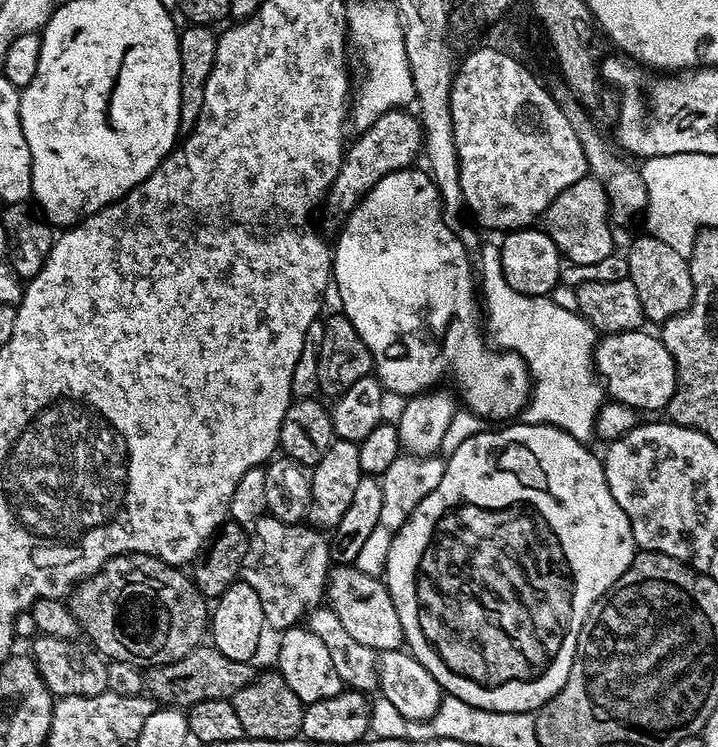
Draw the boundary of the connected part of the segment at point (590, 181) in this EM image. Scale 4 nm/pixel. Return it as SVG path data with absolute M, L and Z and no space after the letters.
M587 175L566 187L544 215L544 230L560 250L561 257L576 265L594 264L615 251L606 190L596 177Z

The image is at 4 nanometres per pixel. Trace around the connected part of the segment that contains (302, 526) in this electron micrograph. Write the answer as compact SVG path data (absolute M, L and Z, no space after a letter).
M263 515L250 532L248 553L244 559L242 580L254 588L262 600L265 625L269 629L283 630L297 627L309 611L325 599L330 571L330 540L321 529L307 523L287 524L278 518Z

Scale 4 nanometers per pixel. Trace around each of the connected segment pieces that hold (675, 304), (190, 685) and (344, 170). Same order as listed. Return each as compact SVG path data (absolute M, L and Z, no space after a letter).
M643 234L626 250L629 262L628 279L638 290L638 302L642 302L645 321L663 325L664 321L682 314L690 306L694 294L694 282L690 278L688 257L678 254L667 240L651 234Z
M201 646L186 654L186 658L178 658L178 662L147 669L144 687L147 695L161 705L187 710L198 702L231 700L234 694L238 694L238 690L242 690L242 686L252 681L254 675L252 667L249 662L226 658L213 646Z
M397 110L382 114L373 124L363 129L356 141L347 145L338 174L326 193L326 204L332 208L351 210L357 208L360 200L386 174L415 165L424 146L424 129L411 111Z

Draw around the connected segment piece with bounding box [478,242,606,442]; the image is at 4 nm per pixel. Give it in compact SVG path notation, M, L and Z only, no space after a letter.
M481 243L478 255L480 255L478 284L482 289L483 303L484 300L488 303L488 312L486 308L487 335L497 349L517 352L528 363L528 374L532 378L532 391L522 413L523 423L552 424L555 428L560 428L578 440L591 441L591 436L593 438L597 435L598 417L606 400L606 393L594 367L594 353L598 339L596 329L579 312L562 310L562 307L556 306L555 302L547 296L527 296L518 294L518 290L511 288L502 274L499 243Z

